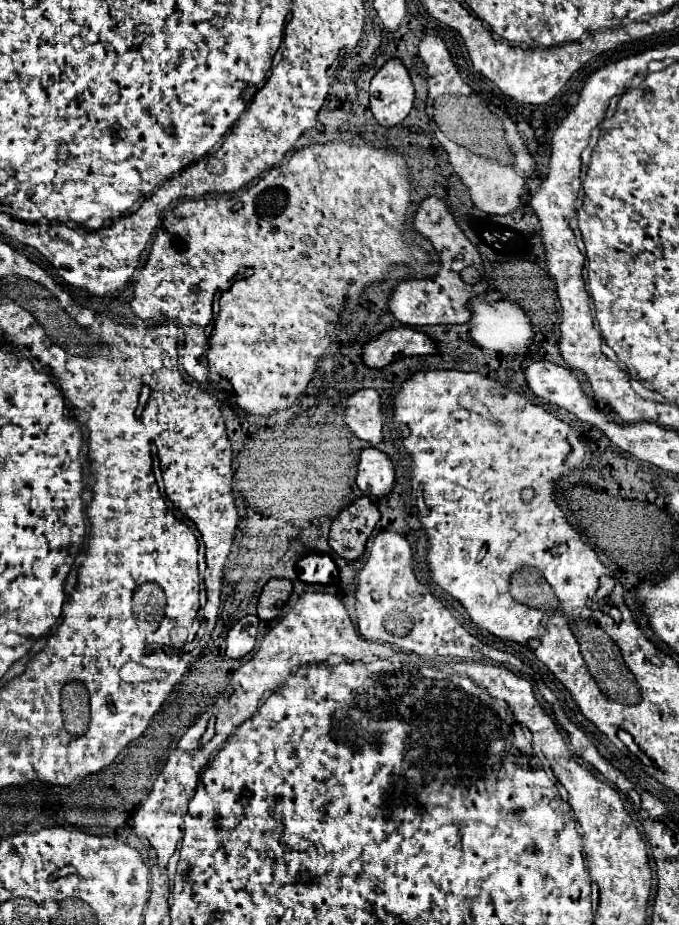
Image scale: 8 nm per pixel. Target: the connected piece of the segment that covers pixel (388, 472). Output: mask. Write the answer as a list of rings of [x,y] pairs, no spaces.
[[[366,447],[360,453],[356,485],[362,493],[372,493],[376,497],[388,495],[394,485],[394,465],[382,451]]]

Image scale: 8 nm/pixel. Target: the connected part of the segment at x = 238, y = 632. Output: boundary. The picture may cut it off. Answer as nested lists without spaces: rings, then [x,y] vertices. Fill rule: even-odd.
[[[246,615],[228,631],[226,655],[230,659],[242,659],[244,655],[248,655],[254,649],[258,623],[260,621],[258,621],[256,615]]]

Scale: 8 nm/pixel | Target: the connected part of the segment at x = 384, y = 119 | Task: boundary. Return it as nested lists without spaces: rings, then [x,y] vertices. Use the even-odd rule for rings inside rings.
[[[390,59],[370,83],[370,111],[378,125],[394,127],[404,121],[414,103],[414,87],[408,69]]]

